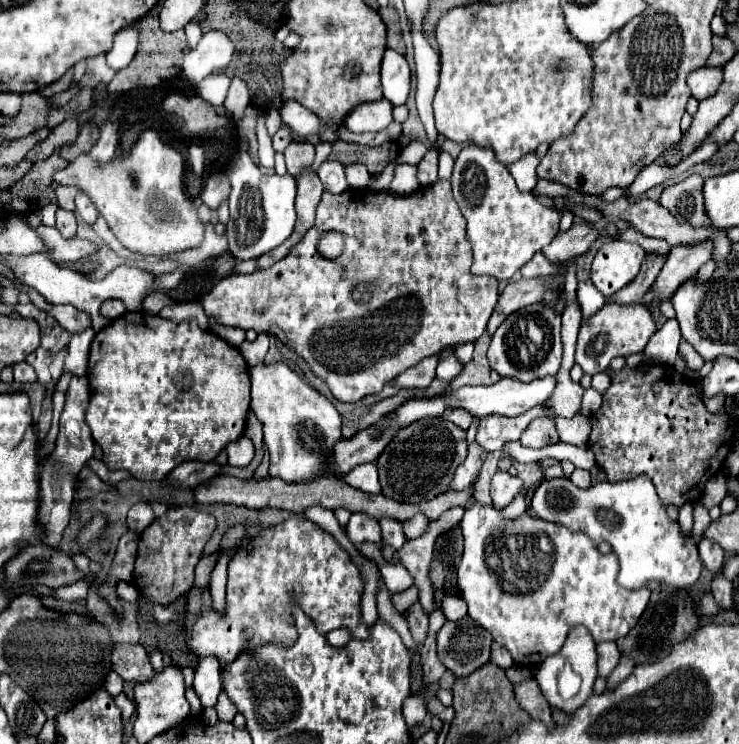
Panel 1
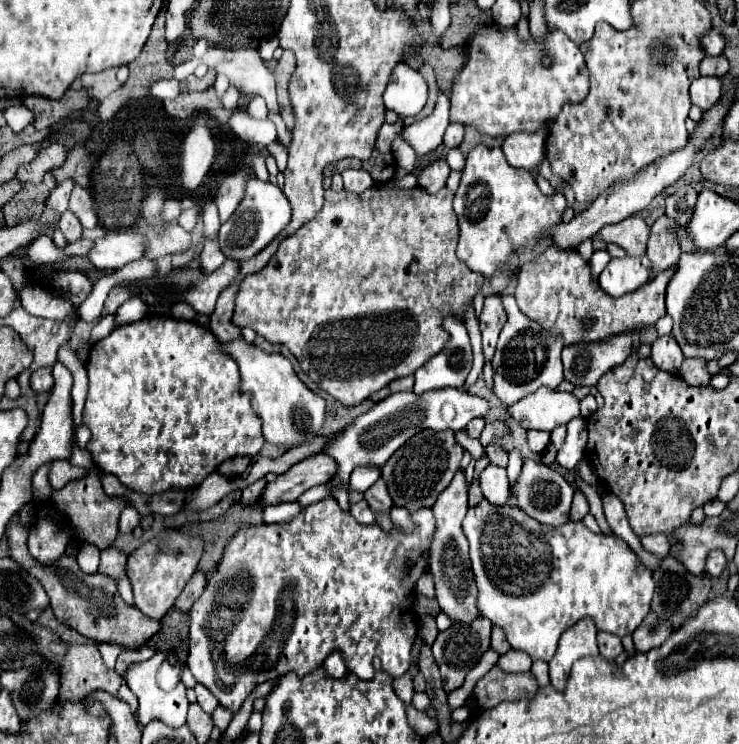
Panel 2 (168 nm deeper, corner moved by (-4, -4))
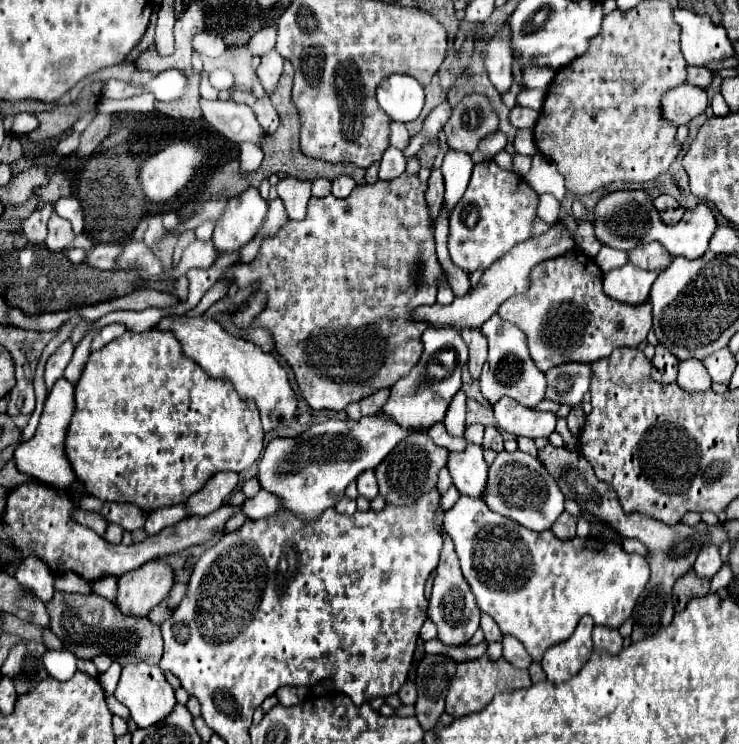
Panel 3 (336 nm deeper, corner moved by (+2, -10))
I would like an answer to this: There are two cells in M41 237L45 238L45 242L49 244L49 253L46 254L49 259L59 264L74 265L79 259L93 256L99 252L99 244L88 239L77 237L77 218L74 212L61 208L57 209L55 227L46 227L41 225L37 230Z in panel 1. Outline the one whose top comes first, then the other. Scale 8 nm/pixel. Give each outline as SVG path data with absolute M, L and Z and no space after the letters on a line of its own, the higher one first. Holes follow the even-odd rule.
M58 208L55 228L58 229L63 239L77 236L77 218L74 212Z
M41 225L37 232L49 244L49 253L46 256L59 264L74 265L79 259L85 259L99 252L99 244L94 243L94 241L77 236L63 239L55 227Z

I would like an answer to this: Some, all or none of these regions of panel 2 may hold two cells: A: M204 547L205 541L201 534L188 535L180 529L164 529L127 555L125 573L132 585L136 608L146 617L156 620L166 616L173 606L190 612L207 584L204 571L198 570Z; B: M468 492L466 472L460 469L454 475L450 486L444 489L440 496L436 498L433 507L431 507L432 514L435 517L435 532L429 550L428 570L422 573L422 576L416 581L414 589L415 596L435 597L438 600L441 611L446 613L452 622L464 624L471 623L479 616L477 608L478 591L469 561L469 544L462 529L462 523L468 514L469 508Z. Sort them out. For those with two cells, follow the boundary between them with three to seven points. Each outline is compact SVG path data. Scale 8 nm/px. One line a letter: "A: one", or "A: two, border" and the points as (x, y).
A: two, border (197, 569), (183, 586), (174, 603), (175, 605)
B: two, border (427, 570), (432, 575), (435, 596)

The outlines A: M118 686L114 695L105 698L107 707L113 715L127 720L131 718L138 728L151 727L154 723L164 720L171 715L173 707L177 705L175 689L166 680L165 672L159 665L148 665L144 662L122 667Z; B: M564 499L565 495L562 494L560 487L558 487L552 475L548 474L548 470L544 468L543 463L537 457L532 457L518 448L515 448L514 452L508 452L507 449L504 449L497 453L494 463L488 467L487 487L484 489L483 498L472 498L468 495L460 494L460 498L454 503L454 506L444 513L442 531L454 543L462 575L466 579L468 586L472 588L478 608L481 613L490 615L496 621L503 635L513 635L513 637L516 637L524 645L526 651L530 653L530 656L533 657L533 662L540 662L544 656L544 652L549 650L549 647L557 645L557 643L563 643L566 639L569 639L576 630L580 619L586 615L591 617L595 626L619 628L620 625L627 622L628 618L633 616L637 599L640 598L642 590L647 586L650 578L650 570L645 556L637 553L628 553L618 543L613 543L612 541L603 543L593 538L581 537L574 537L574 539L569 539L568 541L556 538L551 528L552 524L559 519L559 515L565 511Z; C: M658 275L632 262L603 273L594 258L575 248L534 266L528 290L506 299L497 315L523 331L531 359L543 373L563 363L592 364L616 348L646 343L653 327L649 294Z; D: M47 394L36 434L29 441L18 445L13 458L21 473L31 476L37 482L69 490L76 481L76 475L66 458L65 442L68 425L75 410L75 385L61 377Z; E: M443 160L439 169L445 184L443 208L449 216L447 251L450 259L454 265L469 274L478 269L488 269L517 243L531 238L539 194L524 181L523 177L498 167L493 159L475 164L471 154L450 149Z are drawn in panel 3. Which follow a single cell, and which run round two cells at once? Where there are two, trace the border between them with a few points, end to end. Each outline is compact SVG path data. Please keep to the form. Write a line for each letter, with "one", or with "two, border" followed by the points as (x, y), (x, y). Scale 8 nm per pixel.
A: two, border (113, 695), (128, 709), (130, 717)
B: two, border (483, 498), (482, 500), (492, 510), (507, 516), (531, 530), (550, 530)
C: two, border (603, 273), (601, 280), (602, 289), (612, 298), (619, 302), (633, 305), (648, 302)
D: one
E: two, border (474, 163), (468, 184), (450, 216)

